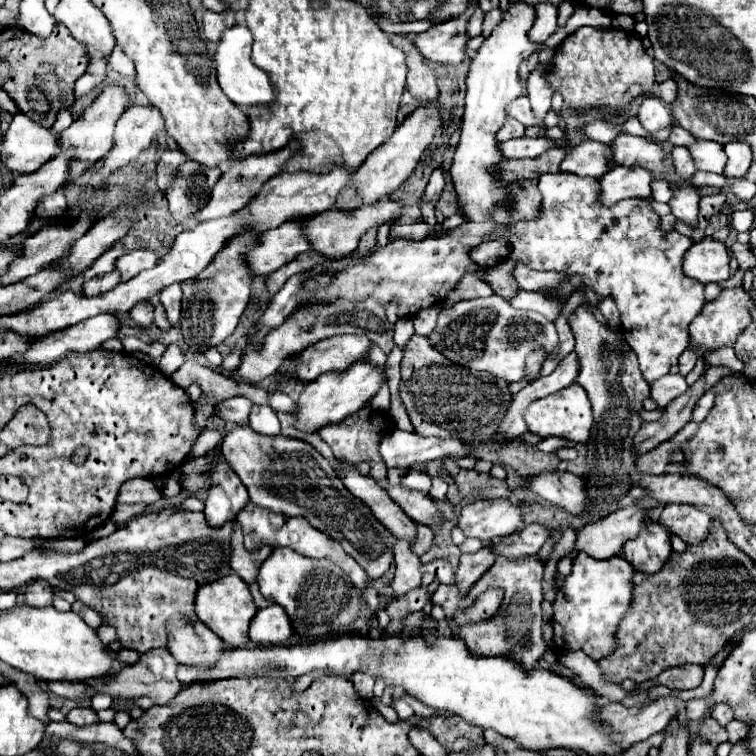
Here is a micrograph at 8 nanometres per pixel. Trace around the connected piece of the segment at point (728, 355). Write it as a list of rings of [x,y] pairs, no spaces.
[[[726,346],[726,348],[720,348],[720,350],[712,350],[710,354],[704,356],[706,364],[708,366],[728,366],[732,372],[744,372],[744,362],[740,362],[734,354],[734,348],[732,346]]]

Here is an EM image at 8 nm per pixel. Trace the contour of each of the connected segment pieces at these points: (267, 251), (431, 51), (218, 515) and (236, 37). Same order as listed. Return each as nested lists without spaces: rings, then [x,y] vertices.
[[[292,218],[282,226],[262,234],[260,244],[248,252],[248,264],[254,274],[268,276],[310,250],[312,244],[304,234],[304,218]]]
[[[458,16],[448,22],[432,26],[428,32],[414,36],[414,44],[422,52],[424,58],[432,62],[444,64],[460,64],[466,60],[466,44],[468,44],[468,16]]]
[[[220,462],[212,472],[212,488],[206,500],[204,516],[208,526],[224,526],[236,520],[236,514],[246,506],[248,492],[234,470]]]
[[[238,26],[236,28],[228,28],[224,30],[218,50],[216,50],[216,72],[218,72],[218,84],[224,90],[224,94],[236,104],[240,106],[240,110],[244,114],[250,112],[250,108],[262,106],[268,108],[274,100],[274,88],[270,84],[270,76],[260,70],[258,66],[254,66],[254,62],[250,60],[250,48],[252,48],[252,34],[246,26]]]

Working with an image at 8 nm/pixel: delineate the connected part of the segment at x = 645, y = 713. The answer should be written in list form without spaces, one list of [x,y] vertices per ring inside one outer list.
[[[670,694],[666,698],[656,698],[632,708],[626,708],[618,702],[604,704],[604,708],[600,710],[600,718],[612,724],[616,742],[620,742],[622,746],[632,746],[656,732],[666,730],[668,724],[676,720],[678,712],[680,700]]]

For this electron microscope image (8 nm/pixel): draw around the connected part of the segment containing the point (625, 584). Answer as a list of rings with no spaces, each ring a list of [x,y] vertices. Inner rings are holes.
[[[578,552],[572,560],[572,572],[562,580],[552,604],[552,648],[556,652],[582,650],[596,662],[616,650],[616,630],[632,602],[632,574],[634,568],[620,556],[608,560],[594,560]]]

